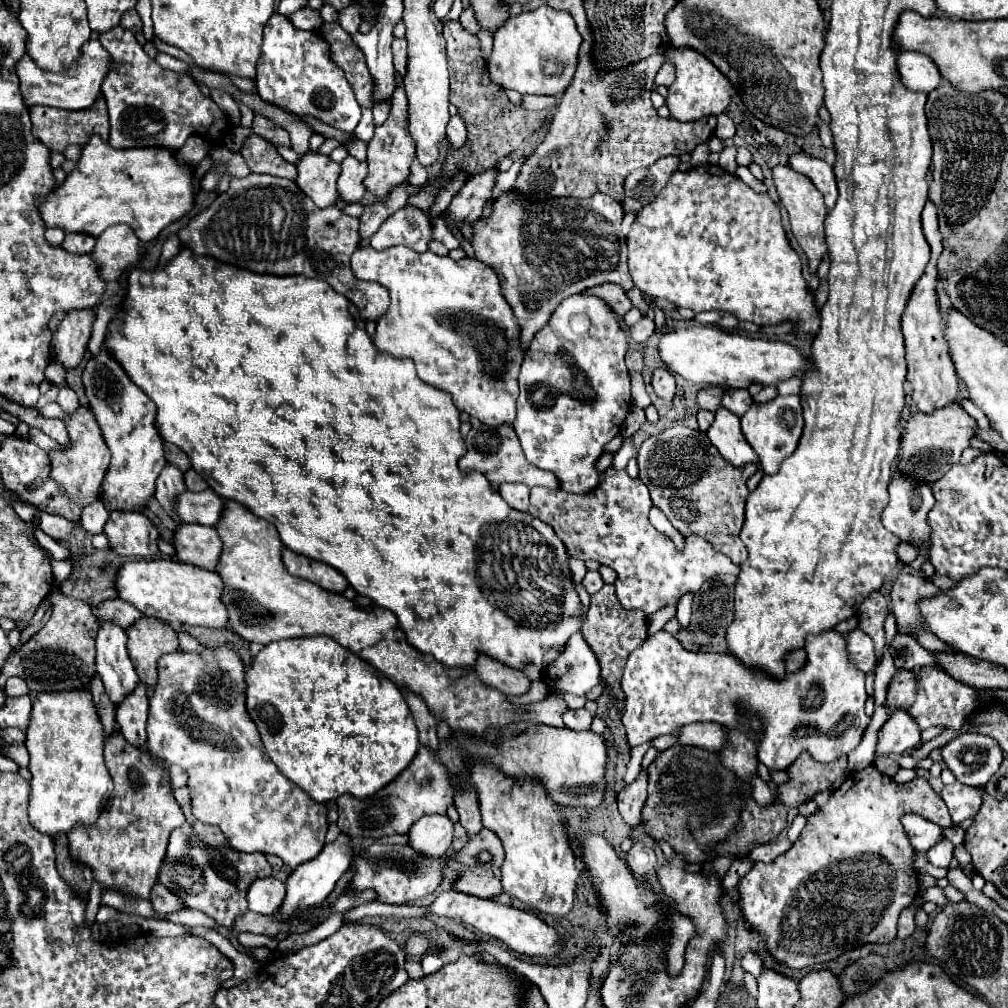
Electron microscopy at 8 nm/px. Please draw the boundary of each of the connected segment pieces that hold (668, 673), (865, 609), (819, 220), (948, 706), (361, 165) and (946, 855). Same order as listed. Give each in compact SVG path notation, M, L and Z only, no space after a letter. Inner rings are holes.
M834 628L820 634L808 634L804 650L806 666L802 666L802 670L786 674L784 678L774 678L768 676L766 670L744 666L732 654L688 652L666 630L652 634L630 654L622 676L622 690L626 694L622 722L626 726L628 742L638 746L692 722L718 722L732 726L752 738L758 750L758 760L770 770L786 770L804 750L808 750L818 762L832 762L844 754L850 754L860 744L862 734L870 722L870 716L864 712L864 702L868 698L864 690L866 674L852 662L846 650L846 636ZM752 720L760 722L760 732L752 730Z
M872 592L860 606L858 618L860 618L860 628L872 636L874 644L876 644L876 654L878 658L882 656L884 650L884 622L886 616L890 612L888 606L888 598L882 596L882 592Z
M788 164L786 166L774 166L772 168L772 176L774 176L774 186L776 192L780 196L782 206L788 210L790 216L790 226L792 226L792 234L796 236L798 244L802 246L802 250L808 256L808 264L810 264L810 272L814 274L822 256L826 254L826 234L824 234L824 220L826 220L826 206L822 200L822 194L816 190L816 186L812 186L810 178L804 178L804 174L792 170Z
M922 668L918 674L918 698L910 706L908 712L922 730L930 728L930 726L940 726L940 724L956 730L972 716L972 712L978 712L978 708L984 708L984 706L982 706L980 696L976 694L976 688L956 682L952 676L944 674L942 670Z
M348 156L342 162L342 172L338 178L338 194L346 202L358 202L362 200L366 188L362 186L362 180L368 174L368 162L360 162L354 156Z
M942 838L936 846L932 846L932 850L926 854L928 862L936 868L948 868L950 860L954 858L954 844L946 838Z

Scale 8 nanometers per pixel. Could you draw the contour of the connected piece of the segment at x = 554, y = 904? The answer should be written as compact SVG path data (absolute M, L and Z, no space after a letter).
M476 764L470 770L480 800L482 824L498 834L506 850L502 890L540 912L566 916L572 910L580 870L576 868L574 852L564 836L564 824L556 814L556 804L544 794L544 788L538 786L538 782L508 778L492 764Z

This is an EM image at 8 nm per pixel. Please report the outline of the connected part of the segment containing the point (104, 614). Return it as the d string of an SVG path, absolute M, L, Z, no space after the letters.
M116 598L116 600L106 600L100 604L100 608L96 610L96 616L102 620L110 620L116 622L118 626L122 626L124 630L128 630L132 626L132 622L136 622L138 618L142 618L140 610L136 610L136 606Z

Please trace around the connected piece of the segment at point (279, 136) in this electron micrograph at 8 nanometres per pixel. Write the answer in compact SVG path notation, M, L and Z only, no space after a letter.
M254 114L252 130L254 130L258 136L262 136L264 140L268 140L268 142L272 142L272 144L276 144L276 146L292 148L288 132L286 132L284 128L280 128L280 126L274 126L270 120L266 120L266 118L260 116L260 114Z

